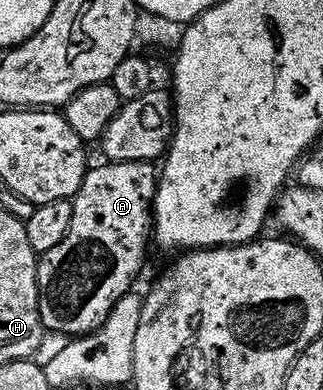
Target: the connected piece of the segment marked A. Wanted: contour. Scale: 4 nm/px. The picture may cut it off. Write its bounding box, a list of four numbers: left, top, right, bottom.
[35,159,156,337]

